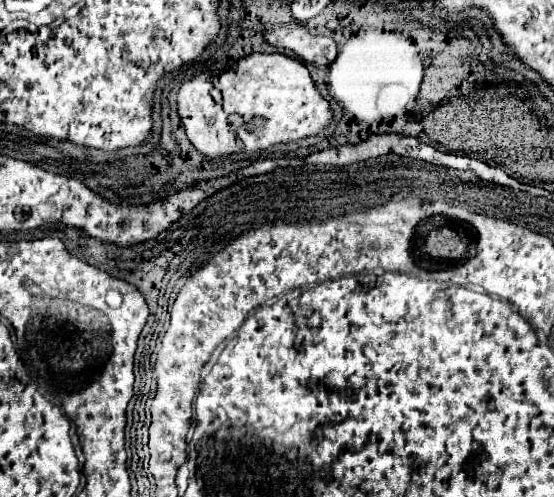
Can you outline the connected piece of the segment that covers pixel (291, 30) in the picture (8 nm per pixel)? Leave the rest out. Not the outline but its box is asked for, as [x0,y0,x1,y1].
[265,23,337,67]

